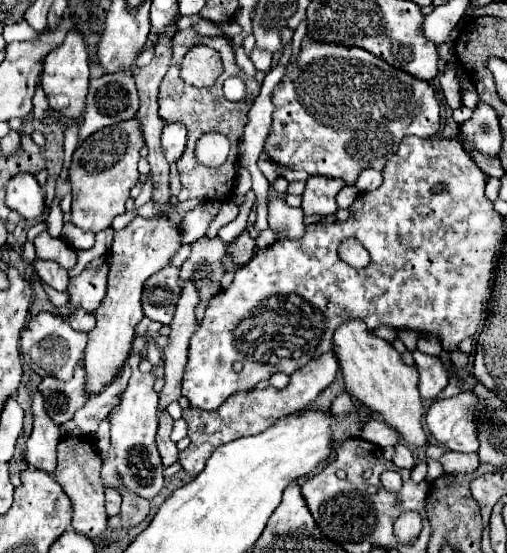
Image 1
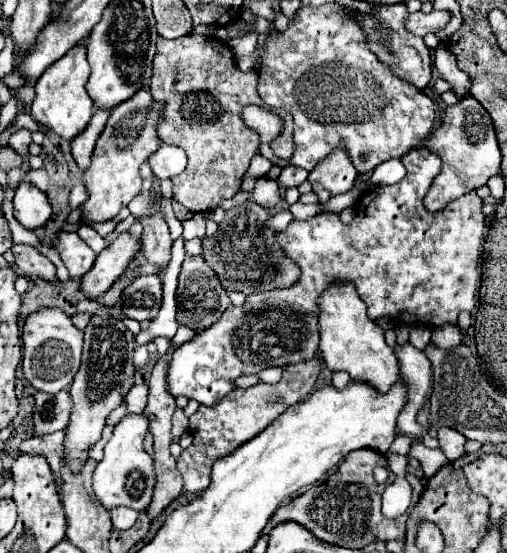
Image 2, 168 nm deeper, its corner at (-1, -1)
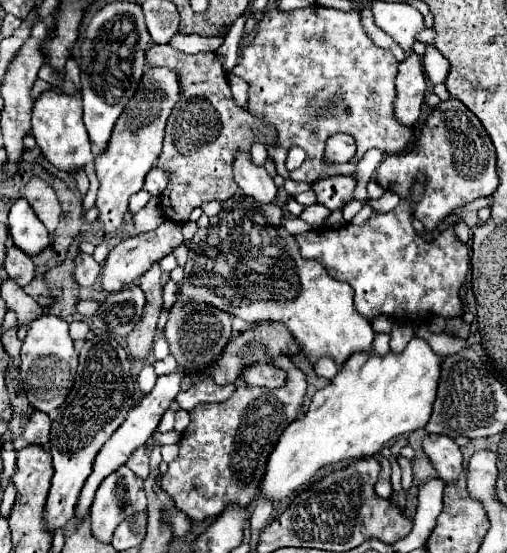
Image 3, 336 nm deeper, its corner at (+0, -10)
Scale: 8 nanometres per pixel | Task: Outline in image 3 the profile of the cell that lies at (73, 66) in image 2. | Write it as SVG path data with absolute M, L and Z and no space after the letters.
M45 92L41 98L37 98L33 108L33 136L37 140L37 146L41 148L41 154L63 172L77 172L85 168L87 164L93 164L93 152L91 142L87 136L87 130L83 126L83 108L81 108L81 94L69 96L69 94L57 94L57 92Z

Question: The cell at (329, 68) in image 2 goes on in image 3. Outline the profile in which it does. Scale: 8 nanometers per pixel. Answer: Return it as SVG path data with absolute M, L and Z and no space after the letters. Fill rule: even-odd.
M315 4L289 12L275 8L265 12L253 42L243 48L241 60L231 72L249 84L249 112L277 130L275 144L267 148L277 164L277 174L313 184L331 172L351 174L369 148L395 154L411 142L413 128L405 128L393 118L397 66L397 58L375 46L363 30L359 10L343 12ZM337 132L351 134L357 152L341 166L325 166L325 142ZM295 144L307 152L307 158L301 168L289 172L285 158Z

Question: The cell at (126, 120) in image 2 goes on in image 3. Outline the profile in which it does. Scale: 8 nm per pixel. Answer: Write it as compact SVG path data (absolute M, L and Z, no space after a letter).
M167 68L145 70L145 78L141 78L141 86L137 88L137 94L129 100L129 106L125 106L125 114L121 114L117 126L113 128L109 148L95 158L95 172L101 182L97 194L97 208L99 208L97 222L105 232L115 232L121 228L129 198L143 188L143 180L147 172L155 166L161 154L165 124L173 106L179 100L179 92L181 88L175 70L167 70Z

